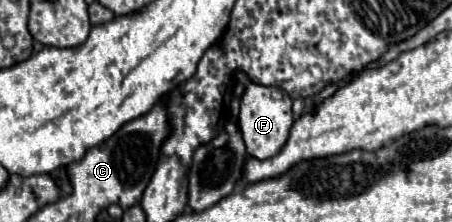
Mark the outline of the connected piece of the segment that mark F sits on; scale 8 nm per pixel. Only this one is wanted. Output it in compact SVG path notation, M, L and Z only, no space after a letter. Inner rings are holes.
M237 73L237 79L245 83L245 93L241 99L241 113L239 113L239 129L243 141L247 145L247 153L257 159L269 159L279 153L289 137L289 129L293 125L293 111L291 111L291 97L279 87L263 87L247 81L243 73Z

